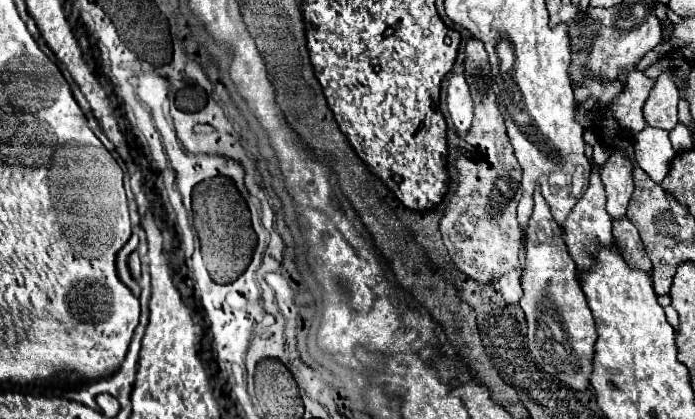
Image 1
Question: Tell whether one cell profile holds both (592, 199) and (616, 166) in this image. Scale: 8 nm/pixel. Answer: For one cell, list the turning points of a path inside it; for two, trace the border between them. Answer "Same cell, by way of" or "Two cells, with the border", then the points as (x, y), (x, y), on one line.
Two cells, with the border (611, 151), (609, 160), (605, 163), (605, 166), (602, 168), (601, 179), (603, 180), (607, 196), (606, 210), (613, 221)

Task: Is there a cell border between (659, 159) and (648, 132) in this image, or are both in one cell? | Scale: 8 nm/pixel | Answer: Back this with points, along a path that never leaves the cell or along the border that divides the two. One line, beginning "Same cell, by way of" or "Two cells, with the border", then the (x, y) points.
Same cell, by way of (651, 146)

